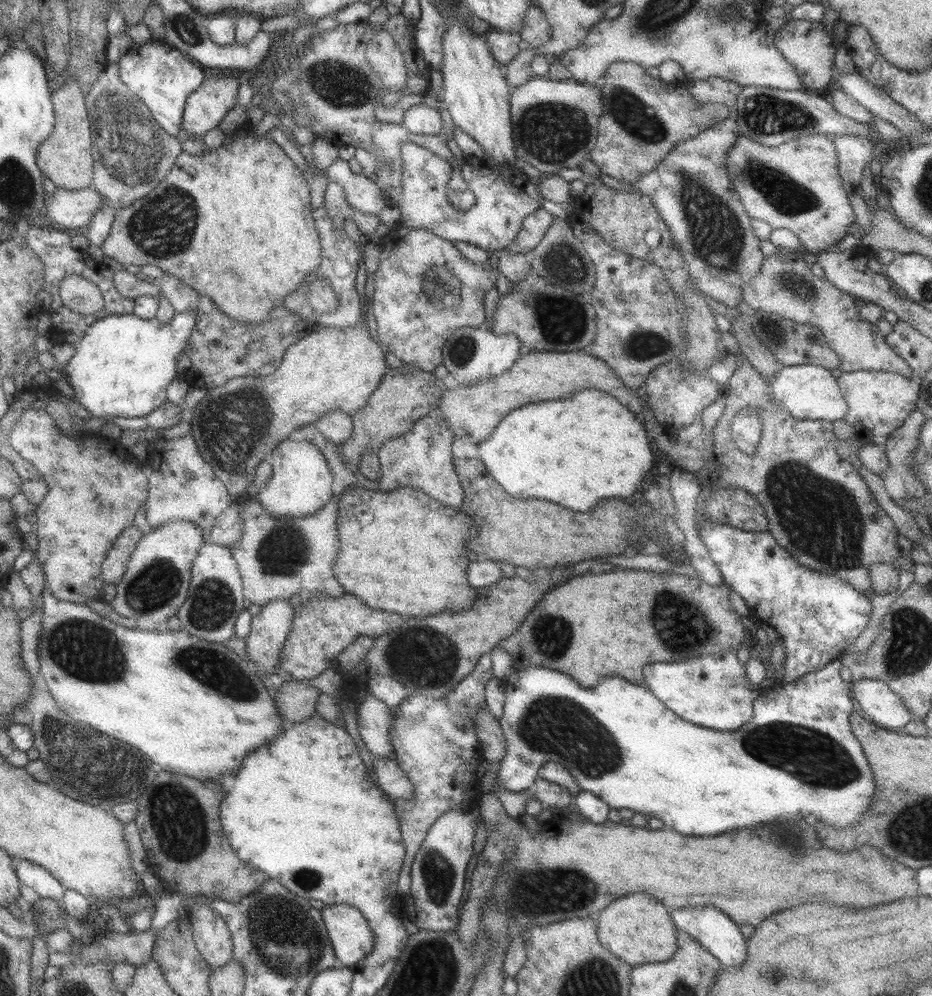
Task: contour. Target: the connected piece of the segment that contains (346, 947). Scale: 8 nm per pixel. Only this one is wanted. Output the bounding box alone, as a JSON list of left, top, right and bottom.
[320,904,373,968]

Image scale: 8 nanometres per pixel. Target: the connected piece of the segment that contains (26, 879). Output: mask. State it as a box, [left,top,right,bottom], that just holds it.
[14,860,66,903]

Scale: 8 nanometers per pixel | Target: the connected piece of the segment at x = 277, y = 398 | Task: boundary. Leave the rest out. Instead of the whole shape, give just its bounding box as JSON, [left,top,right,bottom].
[187,309,388,496]

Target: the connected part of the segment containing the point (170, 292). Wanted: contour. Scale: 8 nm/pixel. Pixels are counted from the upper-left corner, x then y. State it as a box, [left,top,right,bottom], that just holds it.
[156,272,199,313]

